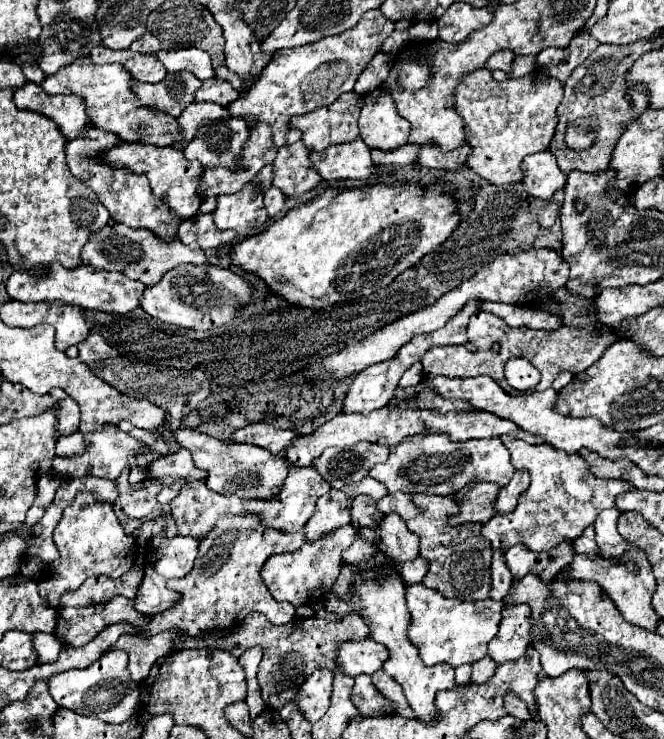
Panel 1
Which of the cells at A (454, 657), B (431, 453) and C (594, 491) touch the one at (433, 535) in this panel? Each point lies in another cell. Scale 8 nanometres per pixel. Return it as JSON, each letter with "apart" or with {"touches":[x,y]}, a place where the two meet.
{"A":{"touches":[452,598]},"B":{"touches":[434,494]},"C":{"touches":[486,538]}}

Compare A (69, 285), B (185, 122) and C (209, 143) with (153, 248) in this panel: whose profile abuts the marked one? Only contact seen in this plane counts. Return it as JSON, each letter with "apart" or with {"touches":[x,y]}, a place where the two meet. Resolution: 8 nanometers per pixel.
{"A":{"touches":[117,271]},"B":"apart","C":"apart"}

